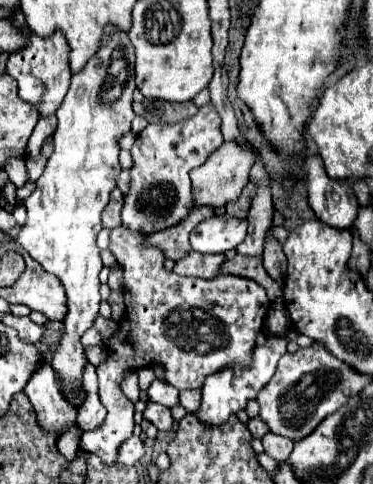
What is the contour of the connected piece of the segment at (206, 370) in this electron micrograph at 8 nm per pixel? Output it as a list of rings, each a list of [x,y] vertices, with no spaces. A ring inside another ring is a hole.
[[[127,226],[111,230],[109,250],[123,266],[127,310],[119,332],[109,340],[107,360],[97,366],[99,398],[107,408],[107,418],[99,428],[83,432],[81,448],[97,454],[103,464],[115,466],[119,446],[133,434],[135,427],[134,403],[119,390],[123,372],[127,368],[159,364],[165,370],[167,382],[177,390],[201,388],[209,374],[231,364],[251,364],[255,342],[263,332],[263,320],[271,302],[265,288],[249,278],[221,274],[203,280],[167,272],[163,250],[147,244],[147,234],[127,230]]]

